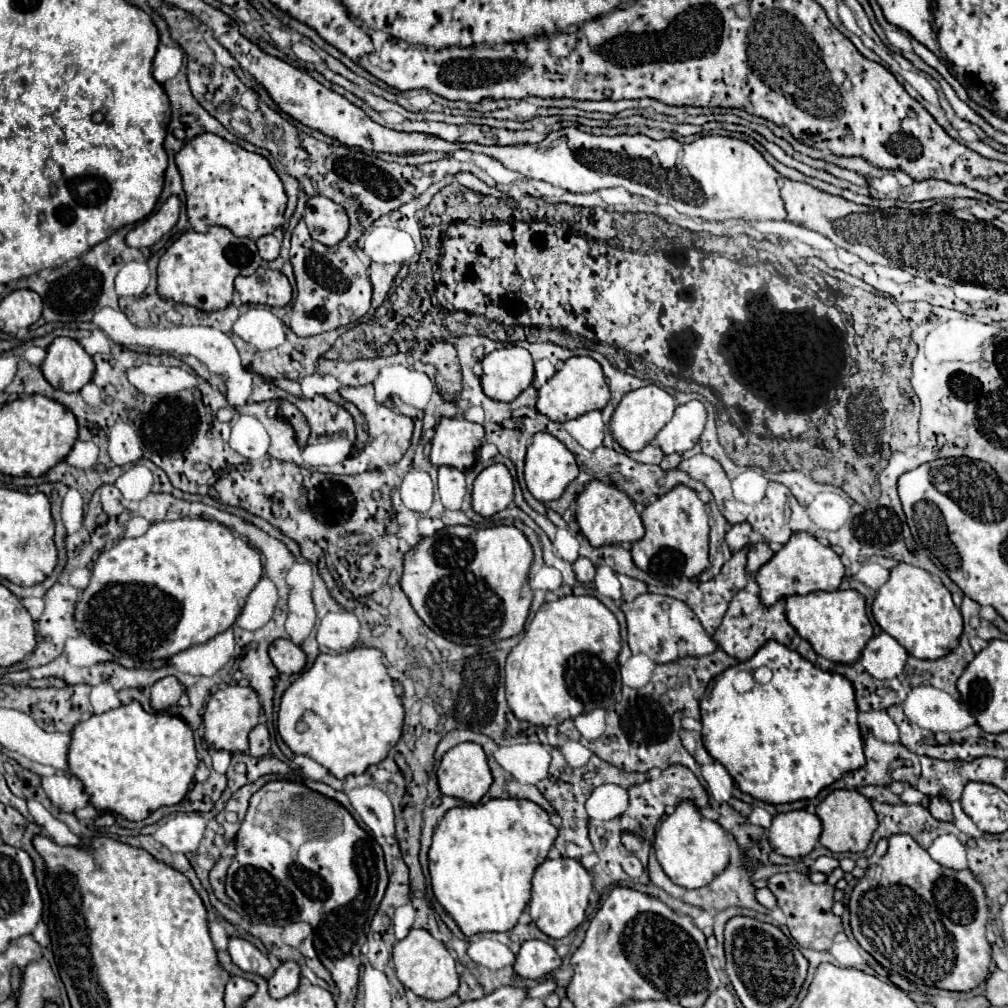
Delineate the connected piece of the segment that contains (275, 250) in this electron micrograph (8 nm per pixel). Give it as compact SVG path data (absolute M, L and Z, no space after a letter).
M267 234L267 236L261 236L257 240L257 248L259 248L259 254L263 260L275 260L281 252L281 242L273 236L273 234Z

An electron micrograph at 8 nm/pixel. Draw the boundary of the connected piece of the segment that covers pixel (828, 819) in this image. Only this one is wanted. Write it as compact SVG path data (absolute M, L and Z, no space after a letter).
M833 790L819 806L817 816L823 822L821 832L821 844L829 848L831 852L863 852L877 830L875 810L871 808L871 802L859 794L857 790Z

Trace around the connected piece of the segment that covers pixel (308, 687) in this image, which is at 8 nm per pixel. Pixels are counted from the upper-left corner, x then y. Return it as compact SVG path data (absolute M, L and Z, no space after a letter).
M357 646L343 654L319 654L313 666L301 672L301 676L285 690L277 724L283 742L295 754L305 754L317 760L339 780L349 774L363 774L369 766L385 760L403 730L403 704L393 688L393 678L387 674L383 652L377 648Z

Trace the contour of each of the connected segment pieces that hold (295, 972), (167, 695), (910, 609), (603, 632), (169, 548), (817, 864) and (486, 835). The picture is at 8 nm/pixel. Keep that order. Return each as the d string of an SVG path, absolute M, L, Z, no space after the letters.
M283 962L275 974L269 978L269 994L273 998L285 998L293 994L299 986L299 966L297 962Z
M175 676L161 678L151 686L151 706L153 706L153 710L163 712L169 706L177 704L181 694L183 694L183 686Z
M905 562L891 568L891 578L877 590L871 612L875 622L915 658L943 658L957 648L963 634L963 618L951 600L951 592L941 582L935 582L927 570Z
M563 596L555 602L545 602L521 642L509 652L505 664L505 692L513 714L535 726L559 726L567 718L575 718L593 708L611 708L621 692L617 656L621 650L619 622L613 612L593 596Z
M179 518L179 520L163 520L163 522L155 522L149 526L149 530L139 536L139 538L121 538L119 544L115 544L113 548L109 548L107 552L101 552L95 558L93 564L93 576L89 586L81 592L79 602L77 602L77 610L75 610L75 618L83 624L77 626L87 638L95 640L99 646L103 646L105 650L113 652L113 654L125 654L135 662L153 662L153 660L167 660L195 644L203 644L207 640L211 640L213 636L217 636L219 632L225 632L227 628L231 628L237 620L237 616L241 614L245 600L249 596L249 592L255 588L255 584L261 580L263 574L263 564L261 564L261 554L257 548L249 546L249 542L245 542L241 536L235 536L227 526L215 522L215 520L205 520L205 518Z
M819 856L811 866L809 866L809 872L823 872L829 875L833 868L839 866L839 860L831 858L831 856Z
M497 798L497 800L489 800L487 804L466 805L451 808L443 820L439 822L439 826L435 828L433 832L433 842L431 842L431 848L429 848L429 874L431 874L431 888L433 888L433 894L437 898L437 902L451 914L451 918L457 922L457 926L461 928L461 932L465 936L473 936L473 934L479 934L479 932L507 932L511 930L515 924L517 924L517 918L519 914L525 910L529 898L531 898L531 878L533 878L533 872L535 868L547 860L547 852L551 848L551 844L555 842L557 838L557 828L551 824L551 818L549 814L537 806L535 802L531 800L513 800L513 798Z

